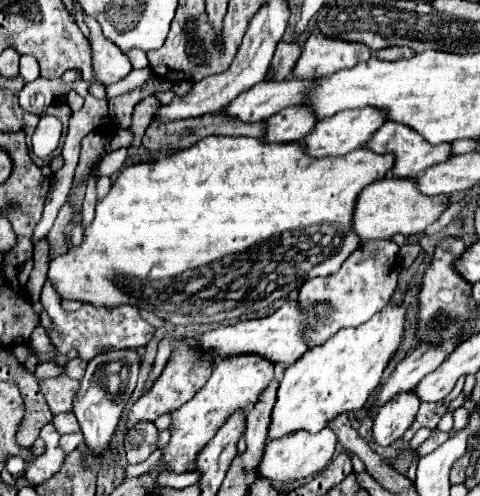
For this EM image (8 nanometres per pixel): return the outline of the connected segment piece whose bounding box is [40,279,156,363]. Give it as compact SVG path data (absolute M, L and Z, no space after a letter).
M48 279L42 287L40 301L46 307L50 321L52 321L52 329L48 329L46 333L50 337L50 343L54 345L54 349L62 355L66 355L72 349L80 349L80 359L86 363L104 351L146 347L156 333L156 329L142 319L140 311L130 305L120 305L114 309L82 305L78 311L64 311L60 305L60 297L56 295L56 289L50 285Z

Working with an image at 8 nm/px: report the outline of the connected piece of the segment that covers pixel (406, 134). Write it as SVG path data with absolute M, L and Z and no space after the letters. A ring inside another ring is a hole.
M384 123L372 135L372 139L368 139L366 147L374 153L392 153L394 167L390 169L390 173L392 177L404 179L412 179L428 167L450 157L448 143L430 145L422 135L400 123Z

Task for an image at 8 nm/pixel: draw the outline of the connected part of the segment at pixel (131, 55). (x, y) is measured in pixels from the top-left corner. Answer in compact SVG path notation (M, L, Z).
M132 49L132 51L124 51L124 55L130 59L130 63L132 63L134 69L144 69L144 67L148 67L148 59L146 59L146 53L144 53L144 51Z

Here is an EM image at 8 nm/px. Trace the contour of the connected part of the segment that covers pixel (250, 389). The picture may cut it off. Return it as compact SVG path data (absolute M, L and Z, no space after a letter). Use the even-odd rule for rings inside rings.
M258 355L218 359L208 383L194 395L192 401L188 401L184 407L172 413L172 423L170 423L172 437L168 447L162 451L162 459L158 463L162 463L164 469L174 473L194 471L196 455L206 447L212 435L216 435L216 431L224 425L224 419L228 419L228 415L232 415L232 411L236 409L252 407L258 401L258 395L266 389L266 385L272 379L274 379L274 363Z

